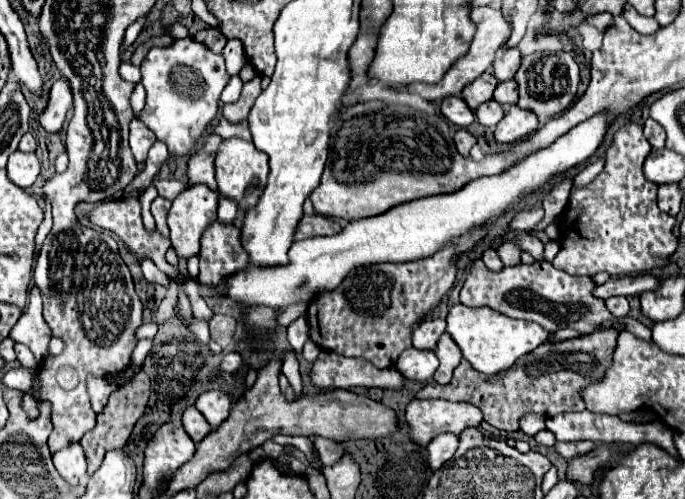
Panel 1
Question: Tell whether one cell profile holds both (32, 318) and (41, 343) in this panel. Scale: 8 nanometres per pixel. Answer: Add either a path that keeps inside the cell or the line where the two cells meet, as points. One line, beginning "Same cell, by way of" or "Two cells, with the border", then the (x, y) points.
Same cell, by way of (29, 332)

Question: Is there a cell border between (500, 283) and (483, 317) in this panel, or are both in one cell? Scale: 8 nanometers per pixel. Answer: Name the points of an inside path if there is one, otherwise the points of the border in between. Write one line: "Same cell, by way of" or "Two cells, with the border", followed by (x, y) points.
Two cells, with the border (460, 303), (471, 307), (489, 306), (496, 310), (496, 312), (510, 316), (510, 318), (538, 323), (544, 330), (549, 331), (550, 334)

